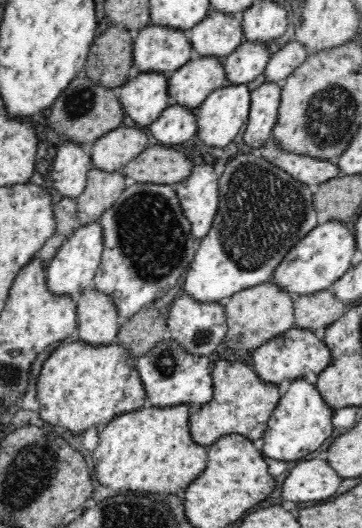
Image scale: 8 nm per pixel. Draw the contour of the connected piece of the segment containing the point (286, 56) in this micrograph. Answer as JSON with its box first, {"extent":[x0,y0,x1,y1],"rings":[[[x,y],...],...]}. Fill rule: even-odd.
{"extent":[263,40,308,84],"rings":[[[297,40],[286,43],[276,53],[271,54],[263,72],[265,82],[282,84],[308,55],[306,48]]]}

